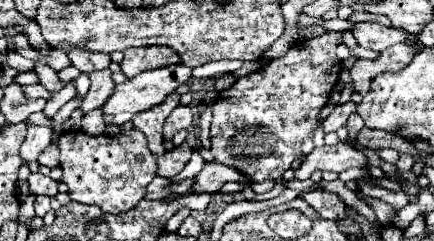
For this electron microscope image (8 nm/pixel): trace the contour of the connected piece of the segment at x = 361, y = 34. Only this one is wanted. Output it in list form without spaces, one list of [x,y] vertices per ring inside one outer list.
[[[356,23],[352,27],[352,33],[354,33],[356,41],[360,43],[360,47],[372,49],[372,51],[378,51],[378,53],[382,53],[384,49],[388,49],[396,43],[408,41],[410,37],[416,37],[416,35],[406,33],[404,29],[384,27],[380,23]]]

